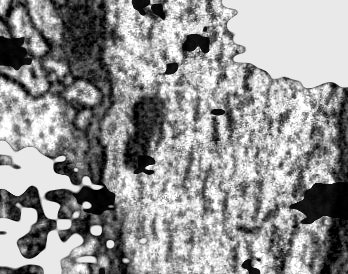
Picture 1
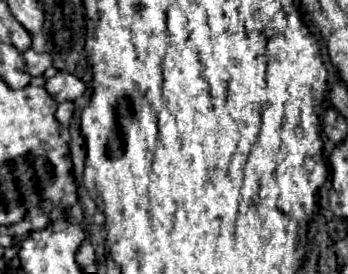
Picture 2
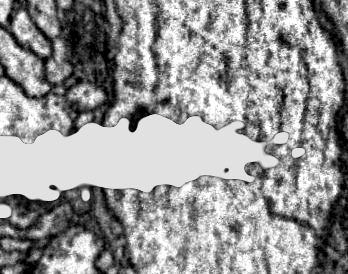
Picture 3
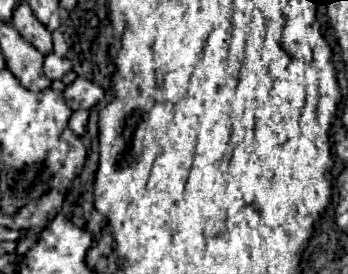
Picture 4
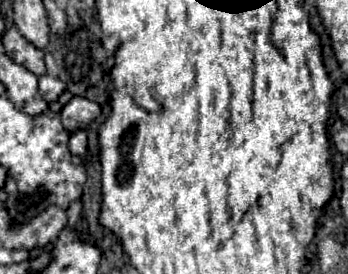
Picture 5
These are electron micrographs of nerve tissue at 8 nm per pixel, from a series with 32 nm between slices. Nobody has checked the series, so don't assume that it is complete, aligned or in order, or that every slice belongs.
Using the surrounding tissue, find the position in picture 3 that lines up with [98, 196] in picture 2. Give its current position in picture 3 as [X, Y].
[116, 204]

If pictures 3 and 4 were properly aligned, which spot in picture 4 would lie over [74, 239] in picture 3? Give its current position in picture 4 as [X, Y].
[61, 235]

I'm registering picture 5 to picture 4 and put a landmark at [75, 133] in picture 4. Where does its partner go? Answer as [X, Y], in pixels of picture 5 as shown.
[75, 151]

